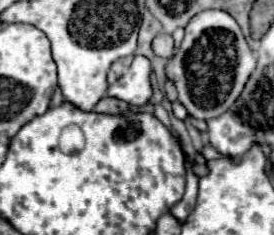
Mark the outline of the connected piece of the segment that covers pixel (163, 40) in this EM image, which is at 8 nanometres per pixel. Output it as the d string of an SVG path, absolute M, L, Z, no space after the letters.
M159 35L159 37L155 37L155 41L153 41L153 51L155 51L159 57L171 59L171 57L175 55L173 37L171 37L171 35Z

